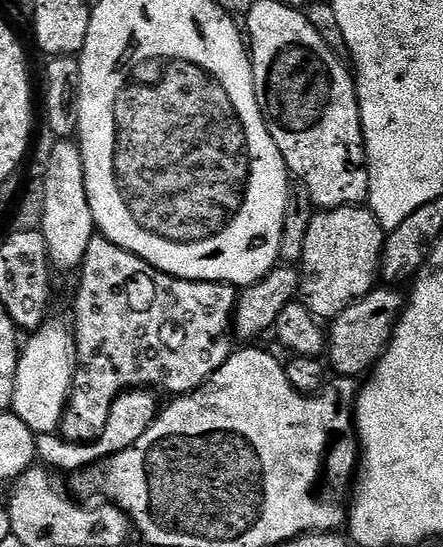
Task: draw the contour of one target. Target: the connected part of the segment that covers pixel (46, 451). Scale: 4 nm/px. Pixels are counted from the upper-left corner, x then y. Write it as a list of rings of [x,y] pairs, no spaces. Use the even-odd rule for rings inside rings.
[[[147,389],[140,390],[126,390],[121,393],[120,396],[114,398],[114,401],[111,405],[111,412],[107,417],[107,426],[104,427],[100,436],[92,442],[75,442],[68,441],[65,438],[61,437],[60,434],[56,432],[51,433],[40,433],[36,439],[36,451],[38,460],[50,470],[60,473],[63,471],[66,475],[72,475],[76,472],[84,472],[86,469],[112,457],[115,454],[118,454],[121,450],[126,450],[127,447],[134,445],[135,440],[139,439],[147,427],[151,425],[154,419],[157,417],[159,412],[159,404],[155,399],[156,394]]]

